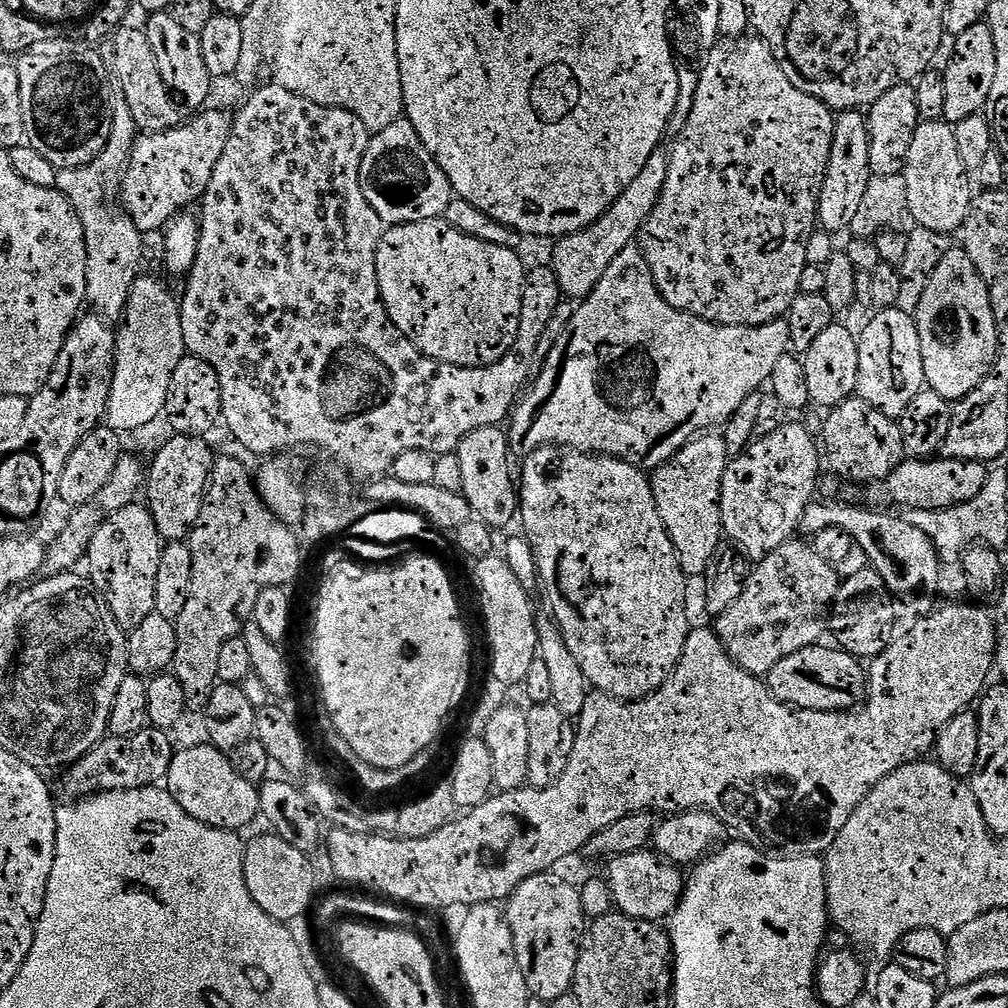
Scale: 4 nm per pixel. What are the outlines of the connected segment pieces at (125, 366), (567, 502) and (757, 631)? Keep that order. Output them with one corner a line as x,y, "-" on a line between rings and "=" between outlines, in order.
147,274
137,276
131,287
122,323
117,333
115,370
104,422
115,432
127,434
163,415
170,379
187,348
179,299
174,298
158,279
=
545,446
534,450
523,458
522,465
524,469
521,472
519,469
518,472
518,520
519,523
524,523
523,535
532,543
539,583
548,587
548,596
552,599
553,610
556,611
554,619
560,627
560,633
564,635
570,654
574,654
578,666
582,666
582,674
595,691
605,692
616,700
629,702
643,700
645,696
657,692
680,665
682,650
686,646
686,638
690,631
685,607
687,582
684,568
680,565
674,542
668,537
666,526
658,514
651,479
641,469
624,460
615,460
612,456
565,454
556,446
=
793,538
778,546
778,550
771,552
751,569
741,597
725,613
715,617
714,631
723,642
728,657
750,675
764,678
769,670
782,662
782,658
790,658
790,654
798,650
813,647
819,641
816,639
826,632
826,617
835,601
838,587
836,572
837,569
818,558
811,543
803,539

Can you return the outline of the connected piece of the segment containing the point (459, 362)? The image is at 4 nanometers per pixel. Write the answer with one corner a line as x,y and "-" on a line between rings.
444,219
427,220
426,222
414,222
413,224
394,224
385,231
378,246
376,255
376,273
378,274
378,286
380,297
386,306
388,316
402,330
410,342
420,351
421,356
428,356
431,360
437,360
443,364
453,364
463,368
484,368
487,364
496,364
514,346
516,335
520,329
520,315
522,314
522,294
524,293
524,277
526,271
514,248
506,246
494,246
490,242
482,242
478,238
470,238
458,230
454,230

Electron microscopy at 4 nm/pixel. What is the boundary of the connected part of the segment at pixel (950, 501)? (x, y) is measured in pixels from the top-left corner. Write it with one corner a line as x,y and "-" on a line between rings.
908,458
897,466
886,479
879,481
867,489
873,505
897,504
903,510
942,510
953,508
962,502
970,502
982,486
986,486
986,478
990,471
987,463
978,460
945,460
943,458

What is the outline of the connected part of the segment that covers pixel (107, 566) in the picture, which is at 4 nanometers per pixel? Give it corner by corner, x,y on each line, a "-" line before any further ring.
140,502
118,510
118,514
108,519
90,542
86,557
87,575
125,633
142,626
142,622
146,622
146,618
156,611
154,590
158,582
161,551
160,531
156,528
152,513

